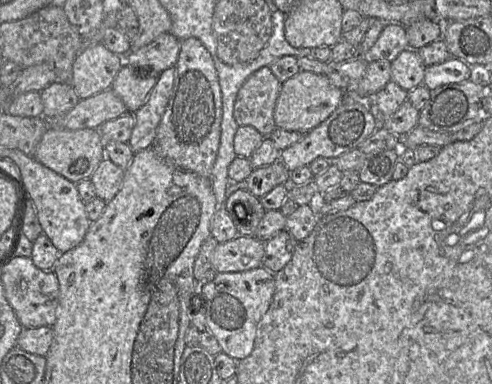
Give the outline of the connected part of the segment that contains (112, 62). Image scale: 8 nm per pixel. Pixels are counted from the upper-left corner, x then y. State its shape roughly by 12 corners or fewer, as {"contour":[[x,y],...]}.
{"contour":[[86,44],[72,68],[79,99],[111,89],[124,57]]}

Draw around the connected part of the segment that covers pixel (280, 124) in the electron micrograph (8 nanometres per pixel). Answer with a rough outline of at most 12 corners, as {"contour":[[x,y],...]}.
{"contour":[[299,71],[282,83],[277,128],[306,134],[341,103],[322,74]]}

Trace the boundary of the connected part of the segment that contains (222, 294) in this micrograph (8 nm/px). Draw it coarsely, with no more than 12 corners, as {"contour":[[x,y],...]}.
{"contour":[[263,266],[203,287],[208,330],[236,361],[275,292]]}

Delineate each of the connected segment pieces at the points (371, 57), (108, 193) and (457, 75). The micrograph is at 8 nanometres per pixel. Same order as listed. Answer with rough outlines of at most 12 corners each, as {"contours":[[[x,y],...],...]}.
{"contours":[[[388,22],[365,58],[392,62],[408,48],[406,26]],[[105,157],[90,177],[96,197],[111,201],[124,171]],[[448,60],[425,69],[429,90],[470,79],[471,66]]]}

